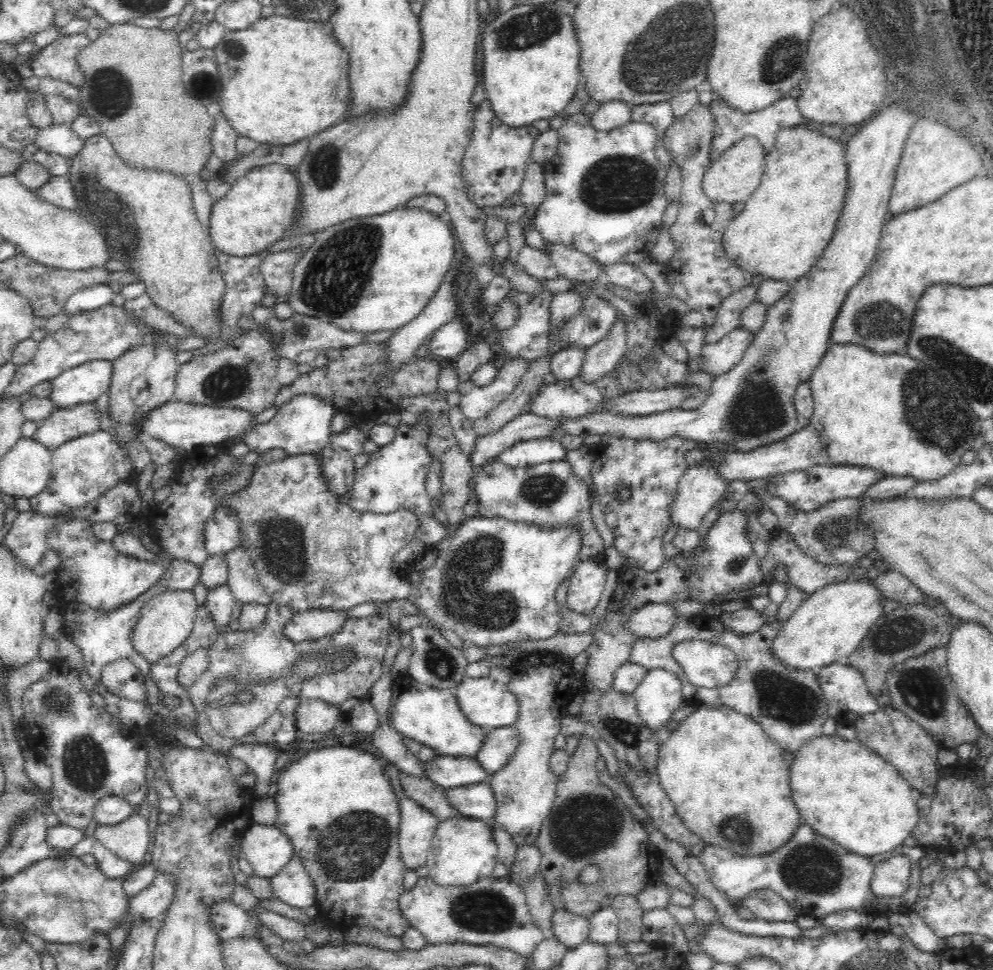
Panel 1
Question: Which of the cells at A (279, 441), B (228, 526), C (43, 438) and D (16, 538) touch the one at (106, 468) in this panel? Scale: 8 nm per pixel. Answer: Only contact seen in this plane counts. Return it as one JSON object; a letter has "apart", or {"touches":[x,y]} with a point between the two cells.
{"A":"apart","B":"apart","C":{"touches":[75,437]},"D":{"touches":[43,515]}}

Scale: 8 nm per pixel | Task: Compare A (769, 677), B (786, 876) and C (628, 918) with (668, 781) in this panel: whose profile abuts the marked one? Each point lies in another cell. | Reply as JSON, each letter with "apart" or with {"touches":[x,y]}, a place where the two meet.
{"A":{"touches":[745,714]},"B":{"touches":[754,853]},"C":"apart"}

